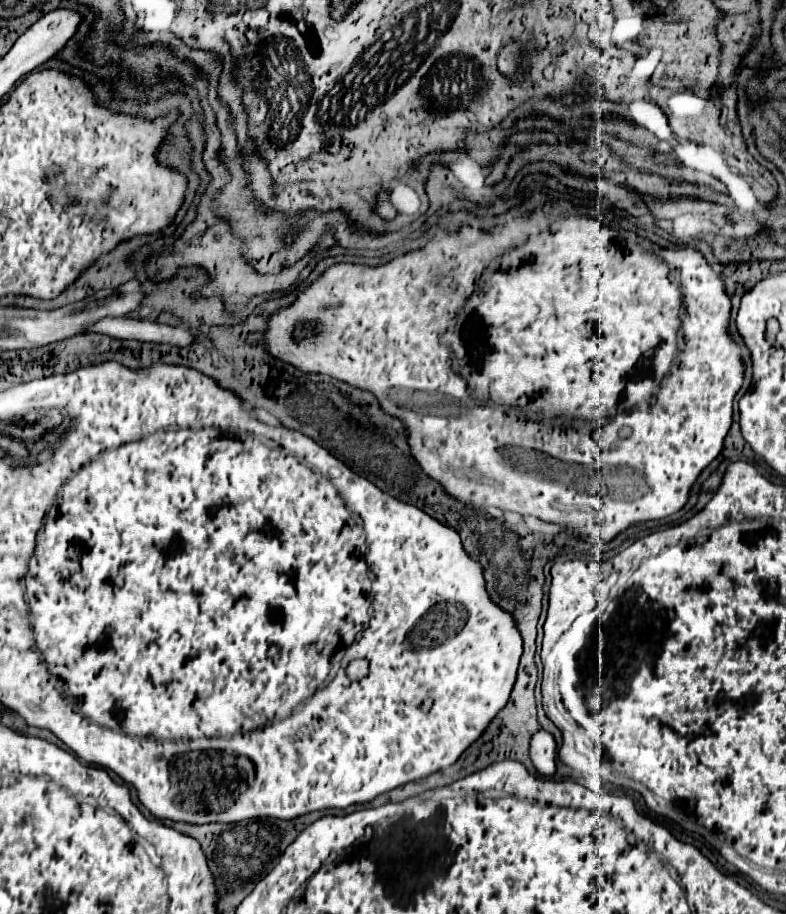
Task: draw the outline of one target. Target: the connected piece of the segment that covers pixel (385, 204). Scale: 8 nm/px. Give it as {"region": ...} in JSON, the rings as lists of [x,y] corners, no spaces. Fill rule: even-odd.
{"region":[[[379,192],[379,196],[377,196],[377,206],[375,206],[375,210],[383,216],[383,218],[393,218],[395,216],[395,208],[393,208],[393,204],[391,204],[391,200],[389,200],[389,194],[387,192]]]}

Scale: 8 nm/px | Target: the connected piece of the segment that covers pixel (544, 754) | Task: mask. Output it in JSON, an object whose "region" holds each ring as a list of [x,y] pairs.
{"region":[[[539,730],[537,734],[533,734],[531,738],[531,762],[537,768],[539,774],[543,776],[551,776],[555,774],[555,740],[549,738],[549,732]]]}

